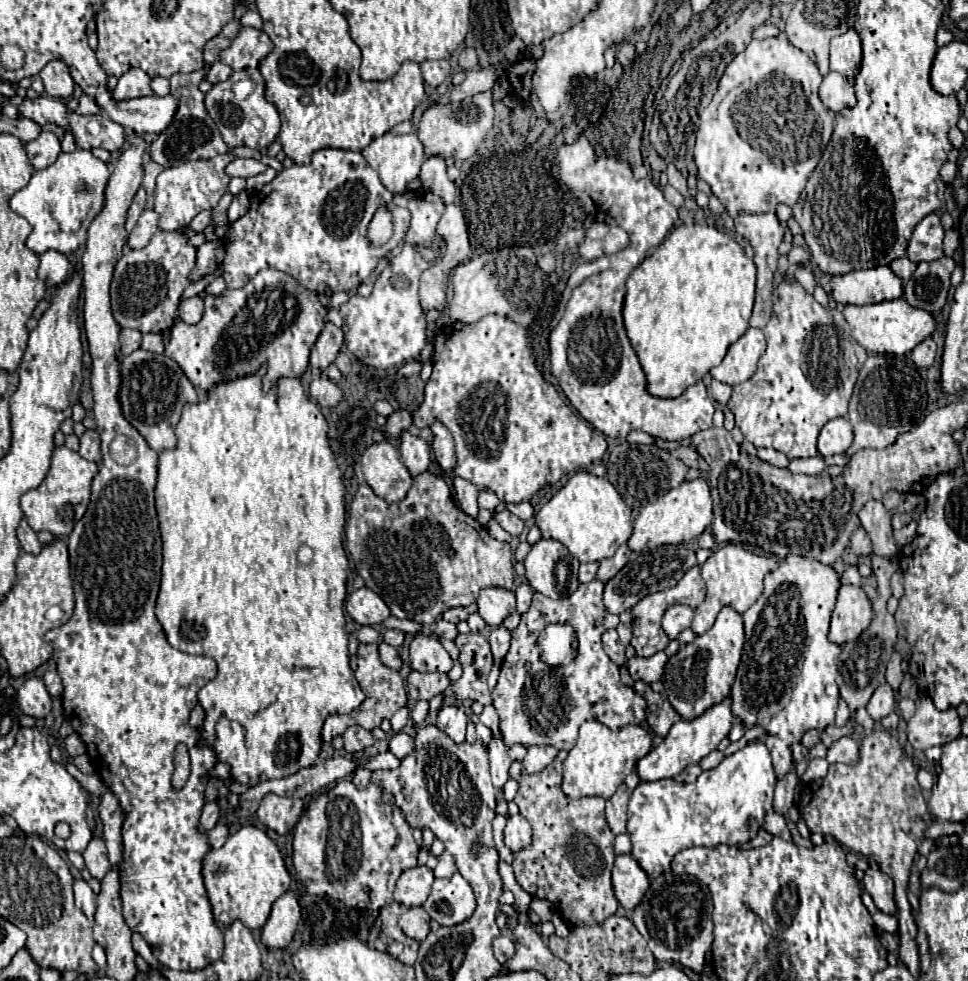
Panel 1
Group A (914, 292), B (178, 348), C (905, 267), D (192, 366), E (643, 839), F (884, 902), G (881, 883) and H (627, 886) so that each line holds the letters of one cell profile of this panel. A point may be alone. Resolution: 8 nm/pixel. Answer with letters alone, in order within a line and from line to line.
A
B D
C
E
F G
H

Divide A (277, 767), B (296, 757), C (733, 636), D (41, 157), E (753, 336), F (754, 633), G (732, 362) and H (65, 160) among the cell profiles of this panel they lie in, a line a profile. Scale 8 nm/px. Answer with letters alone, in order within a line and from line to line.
A B
C
D
E G
F
H

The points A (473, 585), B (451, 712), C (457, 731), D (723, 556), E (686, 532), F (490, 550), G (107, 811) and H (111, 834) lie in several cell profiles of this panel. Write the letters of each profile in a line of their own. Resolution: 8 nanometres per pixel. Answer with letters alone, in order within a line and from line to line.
A F
B C
D
E
G H

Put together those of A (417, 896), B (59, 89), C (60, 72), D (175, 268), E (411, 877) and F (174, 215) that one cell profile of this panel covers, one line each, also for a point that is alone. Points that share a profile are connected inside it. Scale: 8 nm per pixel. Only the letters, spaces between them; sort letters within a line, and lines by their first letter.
A E
B C
D
F

